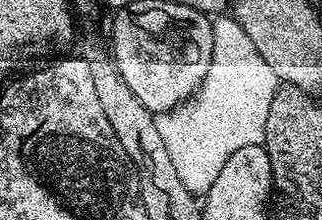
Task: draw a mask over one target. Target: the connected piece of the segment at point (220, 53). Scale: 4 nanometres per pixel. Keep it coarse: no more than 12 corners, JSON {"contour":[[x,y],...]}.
{"contour":[[233,16],[156,129],[195,196],[266,140],[279,80]]}

